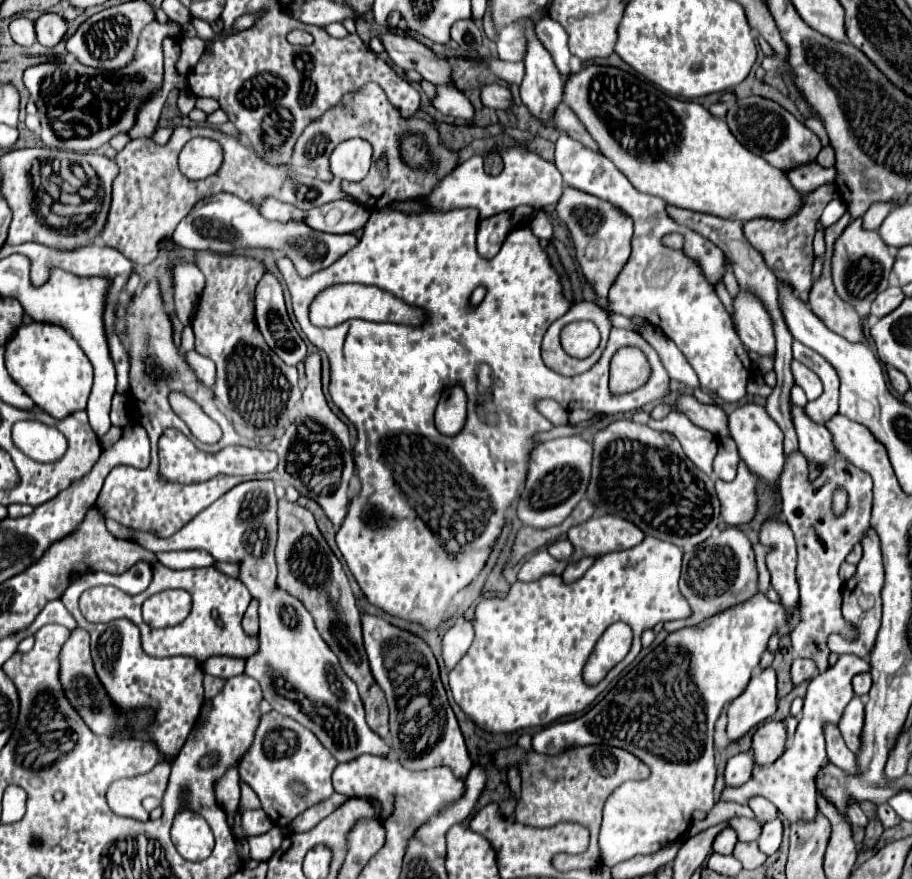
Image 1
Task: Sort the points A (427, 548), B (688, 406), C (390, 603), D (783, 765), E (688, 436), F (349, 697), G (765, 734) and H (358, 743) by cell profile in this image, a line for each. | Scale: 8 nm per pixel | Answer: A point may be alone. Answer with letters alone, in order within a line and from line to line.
A C
B
D
E
F H
G

